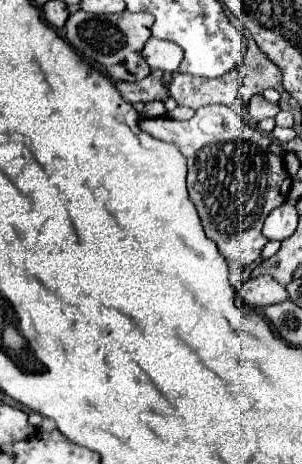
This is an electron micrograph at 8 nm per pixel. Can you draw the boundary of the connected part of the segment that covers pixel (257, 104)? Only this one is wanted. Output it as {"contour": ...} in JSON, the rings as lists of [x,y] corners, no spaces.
{"contour":[[[262,94],[254,96],[248,104],[248,112],[250,112],[252,120],[256,120],[256,122],[260,122],[264,118],[274,118],[280,110],[278,104],[268,102]]]}

